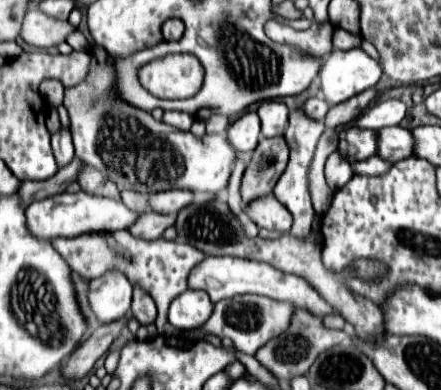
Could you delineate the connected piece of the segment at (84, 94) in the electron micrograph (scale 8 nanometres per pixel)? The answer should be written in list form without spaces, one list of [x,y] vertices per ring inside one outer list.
[[[91,43],[87,77],[75,87],[65,87],[63,97],[69,123],[73,123],[77,159],[111,177],[117,187],[139,189],[141,193],[167,189],[219,193],[227,187],[235,163],[235,149],[225,137],[205,135],[203,139],[197,139],[189,131],[179,131],[165,121],[155,121],[149,111],[123,101],[115,85],[115,57],[105,47]]]

